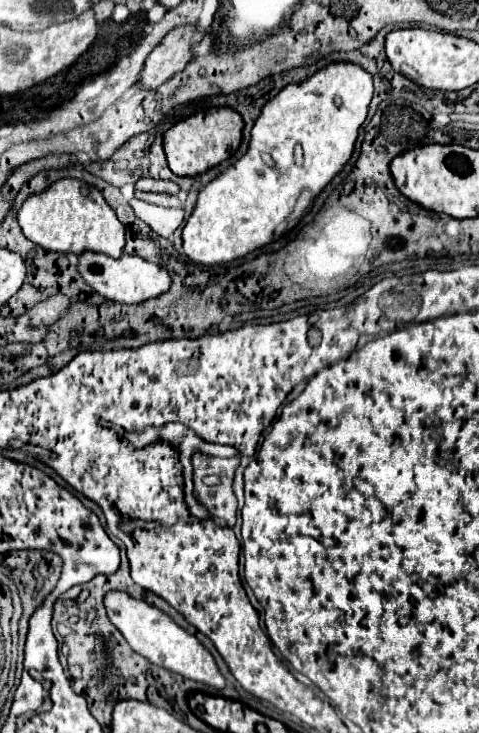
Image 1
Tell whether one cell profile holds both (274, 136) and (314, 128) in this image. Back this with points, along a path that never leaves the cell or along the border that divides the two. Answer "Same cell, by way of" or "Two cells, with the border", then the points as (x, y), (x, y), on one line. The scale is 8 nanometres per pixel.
Same cell, by way of (294, 124)

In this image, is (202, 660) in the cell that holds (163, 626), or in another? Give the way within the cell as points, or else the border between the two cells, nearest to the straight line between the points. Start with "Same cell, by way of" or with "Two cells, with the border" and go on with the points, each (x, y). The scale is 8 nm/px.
Same cell, by way of (184, 640)

